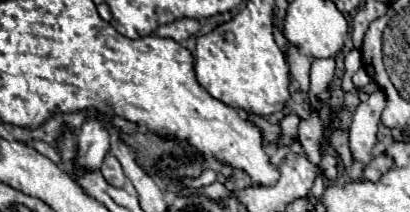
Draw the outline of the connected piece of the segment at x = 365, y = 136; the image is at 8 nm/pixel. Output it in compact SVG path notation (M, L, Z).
M377 89L369 95L365 103L359 103L357 111L353 113L353 123L349 129L349 147L353 161L361 163L363 167L367 167L373 157L371 153L377 143L377 127L383 107L385 107L385 93Z

